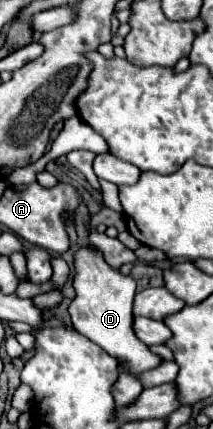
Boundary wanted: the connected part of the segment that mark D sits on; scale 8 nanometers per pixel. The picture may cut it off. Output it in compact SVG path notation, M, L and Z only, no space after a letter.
M92 245L76 247L74 251L74 289L76 297L70 303L68 311L72 317L72 325L78 333L100 345L106 353L126 363L126 371L142 373L160 363L160 357L148 351L144 343L134 337L132 331L132 303L136 293L136 281L130 275L122 275L118 269L112 269L102 251Z

